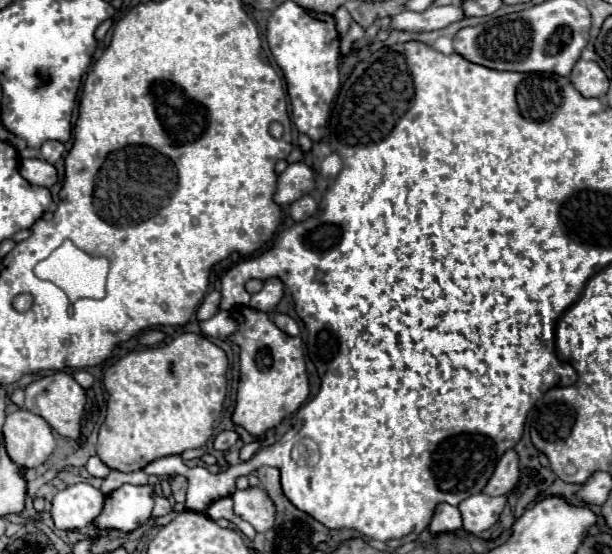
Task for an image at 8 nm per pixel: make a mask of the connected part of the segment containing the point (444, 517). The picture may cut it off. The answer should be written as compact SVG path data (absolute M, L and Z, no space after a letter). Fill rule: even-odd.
M439 503L429 529L431 529L431 533L445 533L445 531L461 529L459 509L455 505L449 505L449 503Z

